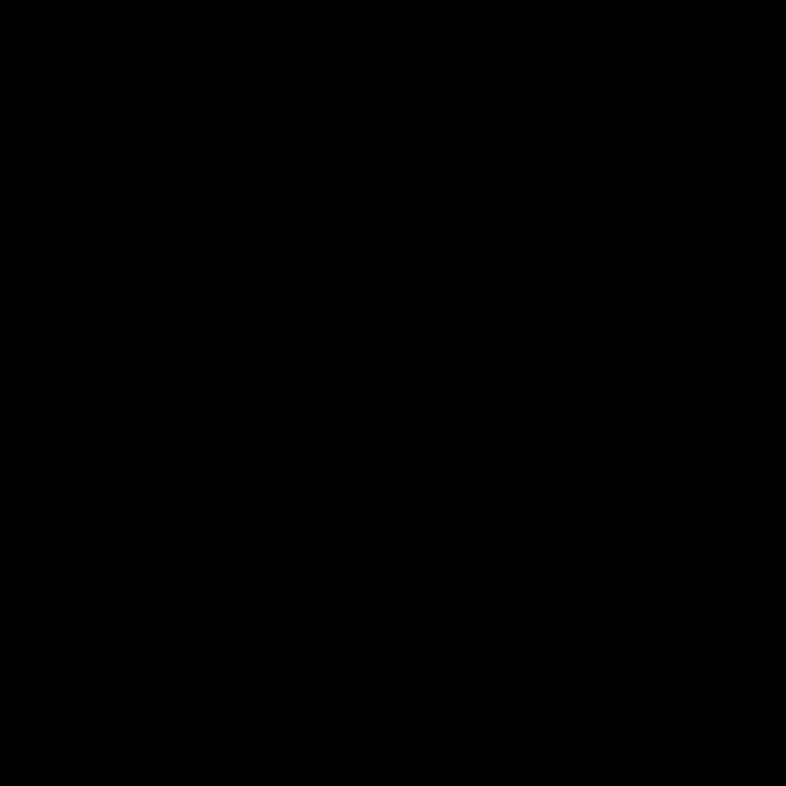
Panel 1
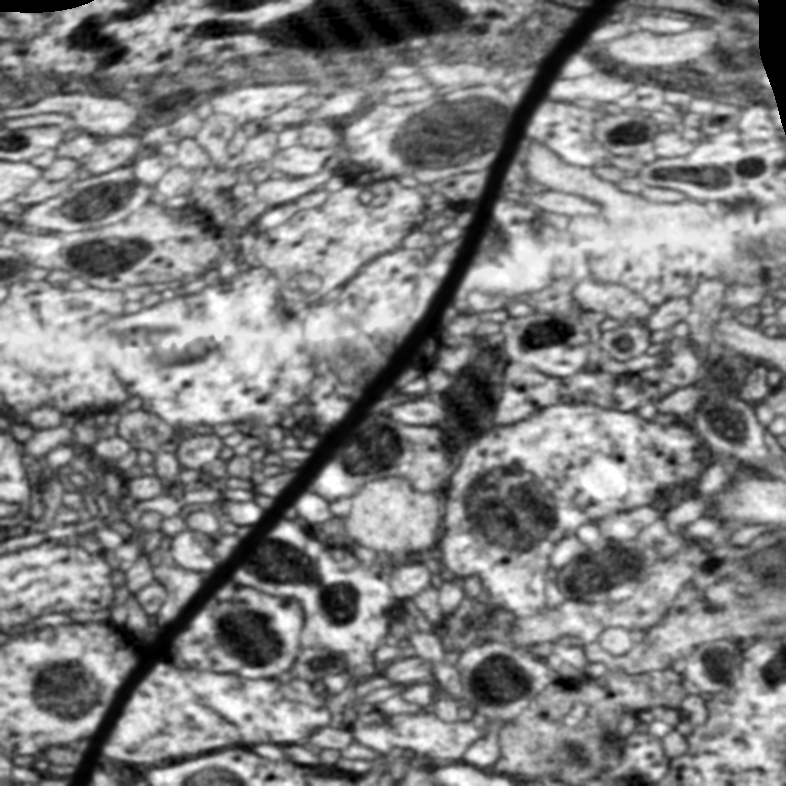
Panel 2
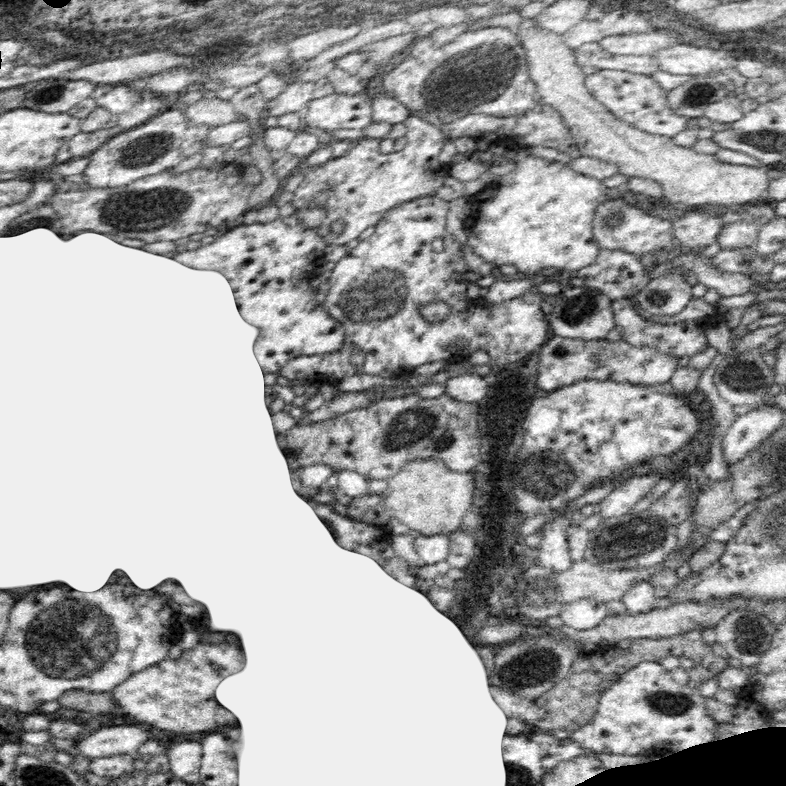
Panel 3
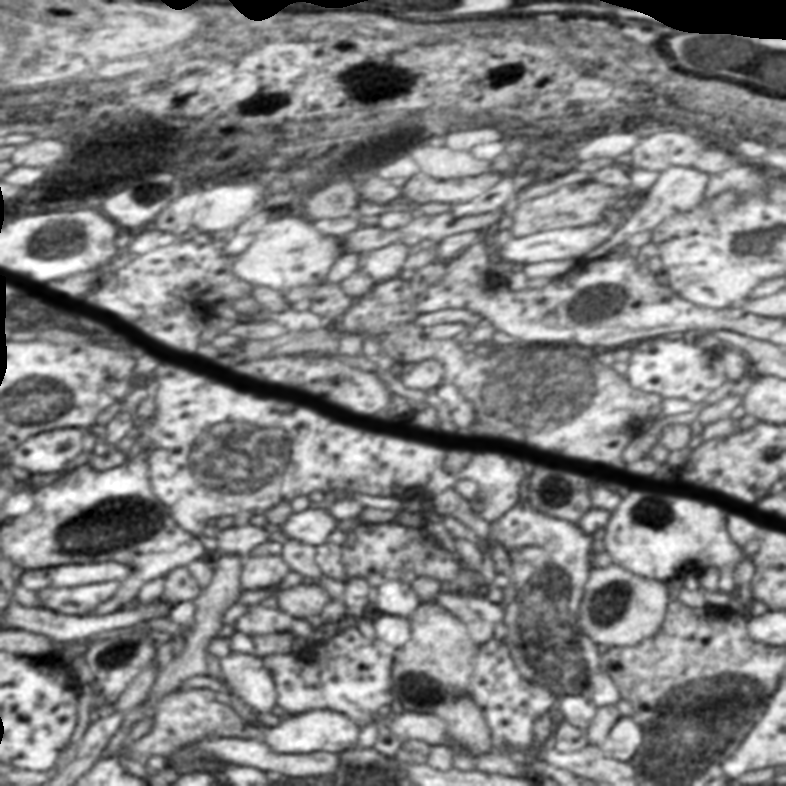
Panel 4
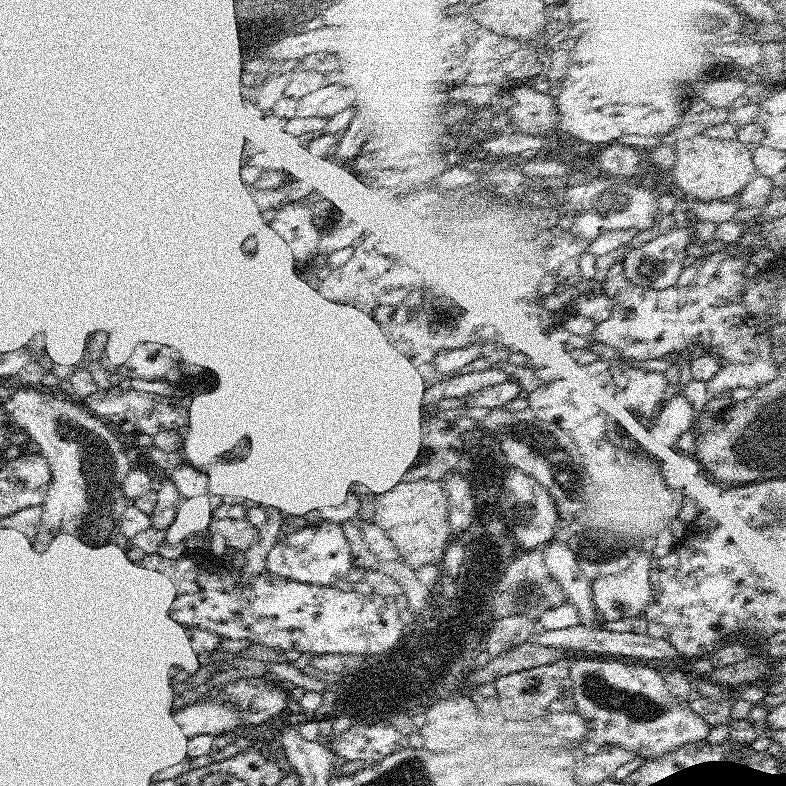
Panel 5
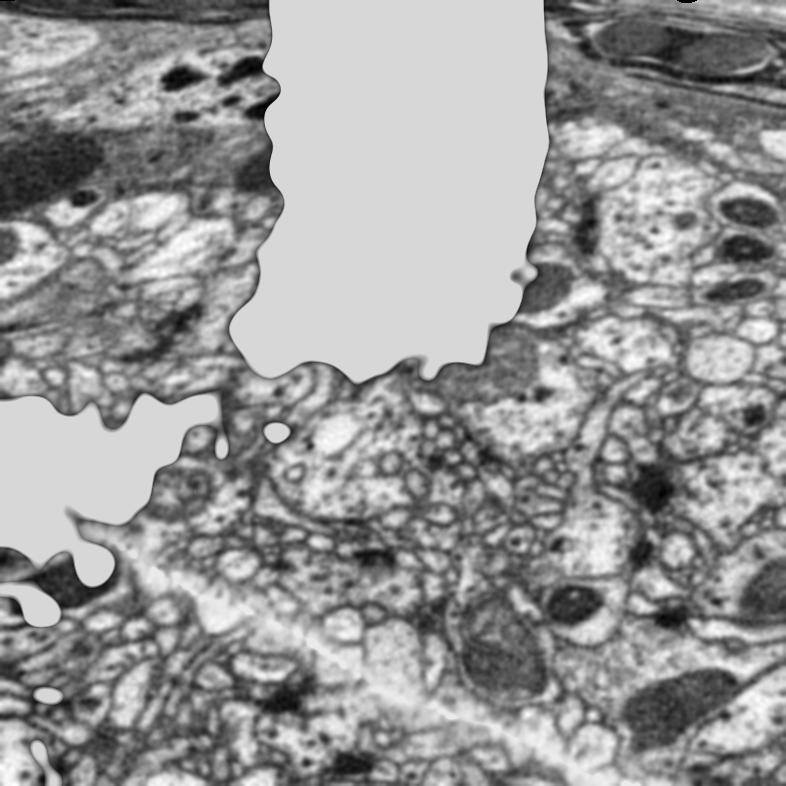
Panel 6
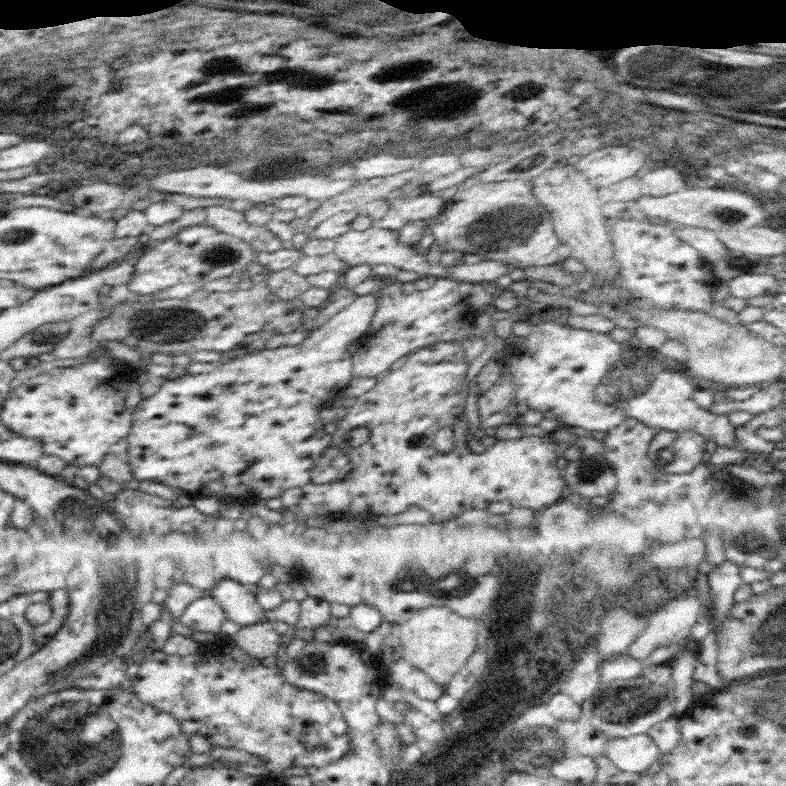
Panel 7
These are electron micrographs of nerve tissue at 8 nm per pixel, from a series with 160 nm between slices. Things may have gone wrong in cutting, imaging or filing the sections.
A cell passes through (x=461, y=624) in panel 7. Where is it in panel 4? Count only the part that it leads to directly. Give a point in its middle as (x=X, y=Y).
(x=433, y=675)

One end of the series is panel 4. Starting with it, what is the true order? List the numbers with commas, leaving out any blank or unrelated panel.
4, 6, 5, 7, 3, 2

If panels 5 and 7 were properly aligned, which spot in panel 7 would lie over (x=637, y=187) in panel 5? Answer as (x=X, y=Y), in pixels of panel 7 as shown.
(x=656, y=373)

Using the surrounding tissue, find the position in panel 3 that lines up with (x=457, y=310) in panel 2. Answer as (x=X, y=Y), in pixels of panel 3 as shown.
(x=500, y=283)

